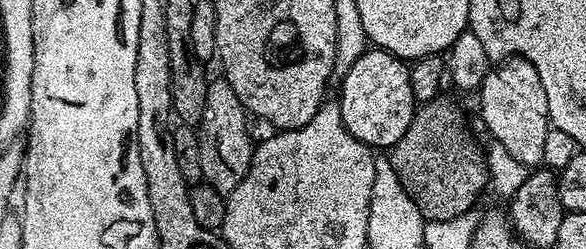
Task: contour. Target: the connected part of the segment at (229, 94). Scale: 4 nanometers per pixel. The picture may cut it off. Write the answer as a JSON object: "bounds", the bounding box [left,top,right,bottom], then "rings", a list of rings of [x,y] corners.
{"bounds":[196,77,256,197],"rings":[[[225,77],[217,78],[210,79],[204,117],[196,130],[204,180],[225,197],[232,189],[236,189],[236,185],[240,185],[240,181],[244,181],[252,165],[256,143],[255,140],[250,140],[251,120],[240,97],[236,97],[232,85]]]}

